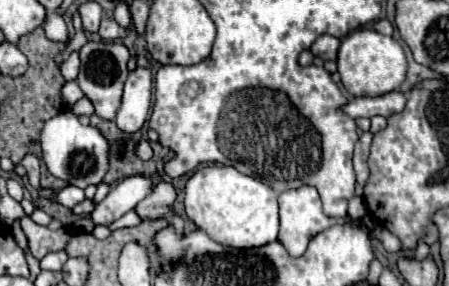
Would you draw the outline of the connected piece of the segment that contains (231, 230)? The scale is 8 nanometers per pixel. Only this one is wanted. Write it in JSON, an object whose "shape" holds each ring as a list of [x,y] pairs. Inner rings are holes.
{"shape":[[[206,165],[200,167],[186,183],[186,215],[198,229],[206,231],[214,241],[236,247],[262,247],[278,237],[278,193],[260,179],[242,175],[234,167]]]}

